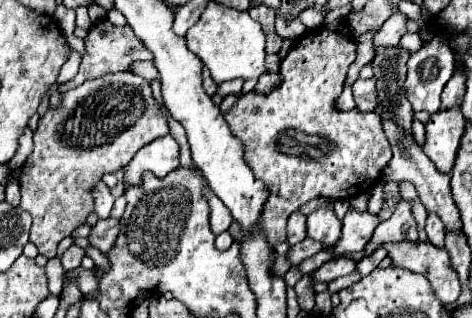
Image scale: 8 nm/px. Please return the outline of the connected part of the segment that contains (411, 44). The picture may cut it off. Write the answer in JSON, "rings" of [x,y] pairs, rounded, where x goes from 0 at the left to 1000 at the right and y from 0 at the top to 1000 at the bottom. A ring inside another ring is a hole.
{"rings":[[[864,101],[864,107],[847,126],[847,138],[852,138],[852,145],[860,145],[860,157],[864,157],[864,164],[881,164],[881,157],[890,157],[890,151],[894,151],[894,138],[898,138],[898,132],[890,126],[890,113],[886,113],[886,107],[869,107],[869,101]]]}

